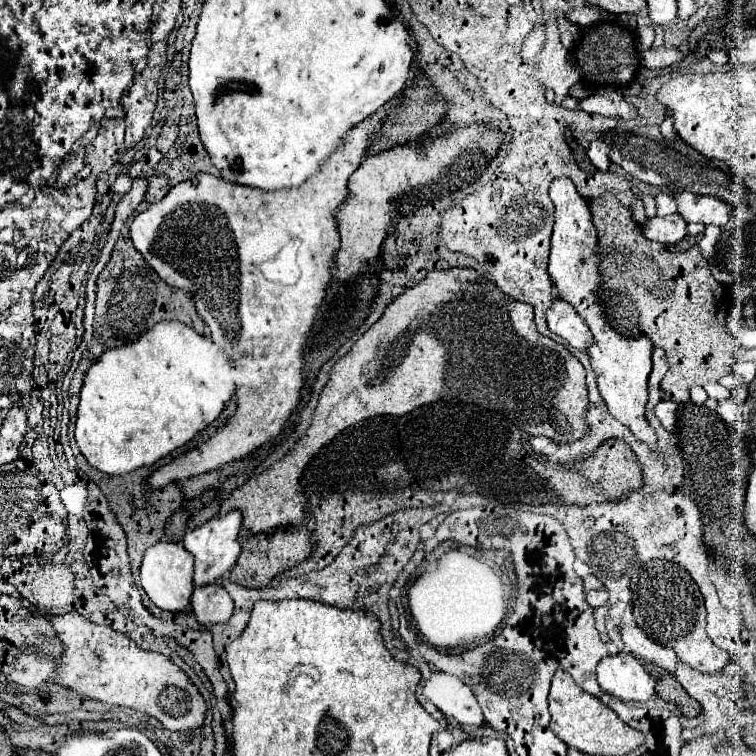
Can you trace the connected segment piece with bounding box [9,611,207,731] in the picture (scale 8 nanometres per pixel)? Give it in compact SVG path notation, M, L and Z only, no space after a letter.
M69 611L65 615L47 615L47 619L53 623L57 635L65 643L63 659L59 665L55 665L47 657L25 651L17 657L15 673L9 675L11 681L27 689L35 689L41 683L61 683L89 699L147 713L159 719L169 731L203 731L207 703L189 675L169 657L155 651L145 651L127 635L105 625L95 625L77 611Z

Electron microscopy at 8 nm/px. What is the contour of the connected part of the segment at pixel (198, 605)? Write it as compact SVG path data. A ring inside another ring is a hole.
M221 585L195 587L191 595L191 609L201 625L227 623L233 615L233 599Z

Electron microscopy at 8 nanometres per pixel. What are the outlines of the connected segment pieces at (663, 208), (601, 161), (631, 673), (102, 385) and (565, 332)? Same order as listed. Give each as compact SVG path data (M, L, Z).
M665 189L665 191L659 191L655 195L655 203L657 203L657 215L669 215L669 213L675 213L677 211L677 203L675 203L675 193L671 189Z
M597 137L591 145L589 145L589 151L587 151L591 163L599 169L599 171L605 171L609 165L611 165L611 159L609 159L609 143L605 143L605 139Z
M631 653L603 657L597 665L601 689L621 701L647 701L655 695L655 679Z
M161 321L153 329L149 329L143 337L139 337L135 343L121 345L121 347L115 347L115 349L103 353L101 359L89 367L89 371L85 373L85 383L81 387L81 403L79 403L79 409L77 409L75 439L77 439L77 445L79 445L81 453L85 455L85 459L89 461L91 467L95 467L95 469L99 469L99 471L103 471L107 475L125 475L125 473L131 473L131 471L135 471L139 467L153 465L157 459L169 455L171 451L175 451L177 447L181 447L189 439L193 439L203 427L207 427L213 419L217 419L217 415L223 411L225 403L231 399L235 389L237 387L235 387L233 379L231 379L231 365L229 365L227 357L215 347L215 343L211 339L197 335L193 329L189 329L187 325L183 325L179 321Z
M557 299L547 311L547 323L549 329L565 339L573 349L587 351L589 343L593 343L593 335L589 335L589 327L585 327L585 321L573 311L573 307L561 299Z

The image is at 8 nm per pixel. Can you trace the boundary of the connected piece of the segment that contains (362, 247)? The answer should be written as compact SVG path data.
M481 121L439 137L425 137L417 145L397 145L383 153L369 155L351 175L349 197L339 209L337 231L341 245L335 253L335 277L349 281L353 275L375 267L379 249L397 217L405 217L431 201L443 199L443 195L467 189L499 153L503 141L505 133L499 127Z

